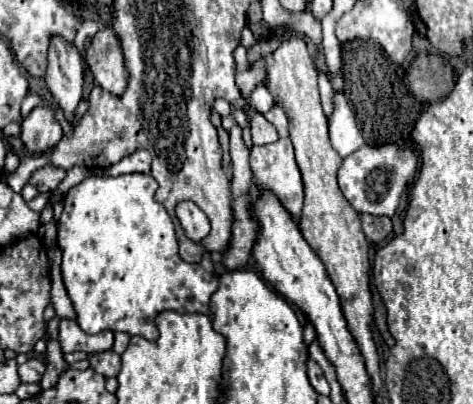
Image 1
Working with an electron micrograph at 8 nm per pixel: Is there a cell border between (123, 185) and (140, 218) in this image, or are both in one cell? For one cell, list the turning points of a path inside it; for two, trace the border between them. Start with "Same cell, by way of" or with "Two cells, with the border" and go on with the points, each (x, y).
Same cell, by way of (125, 210)

